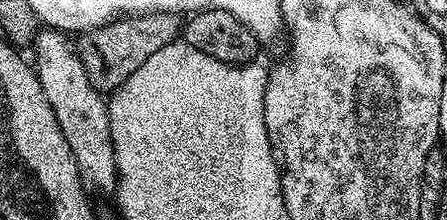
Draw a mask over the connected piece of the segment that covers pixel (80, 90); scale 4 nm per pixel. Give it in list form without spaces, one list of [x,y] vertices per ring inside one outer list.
[[[43,28],[35,36],[34,50],[33,69],[39,76],[45,100],[49,100],[49,108],[53,108],[53,116],[57,116],[61,132],[65,132],[65,140],[69,140],[69,148],[73,152],[73,160],[84,187],[91,192],[100,190],[107,194],[111,190],[112,193],[117,186],[117,175],[107,102],[104,95],[93,88],[83,62],[79,59],[76,43],[64,31]]]

